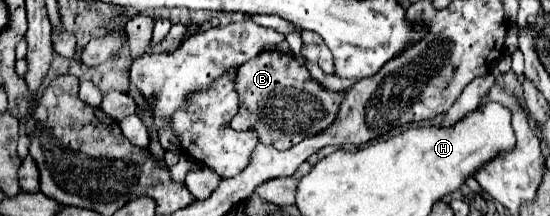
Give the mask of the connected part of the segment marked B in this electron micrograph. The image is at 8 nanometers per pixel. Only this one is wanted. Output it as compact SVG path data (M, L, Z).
M260 52L238 68L238 94L242 108L252 112L252 126L262 144L288 150L304 138L324 132L338 116L344 92L330 92L316 82L296 58L280 52Z

